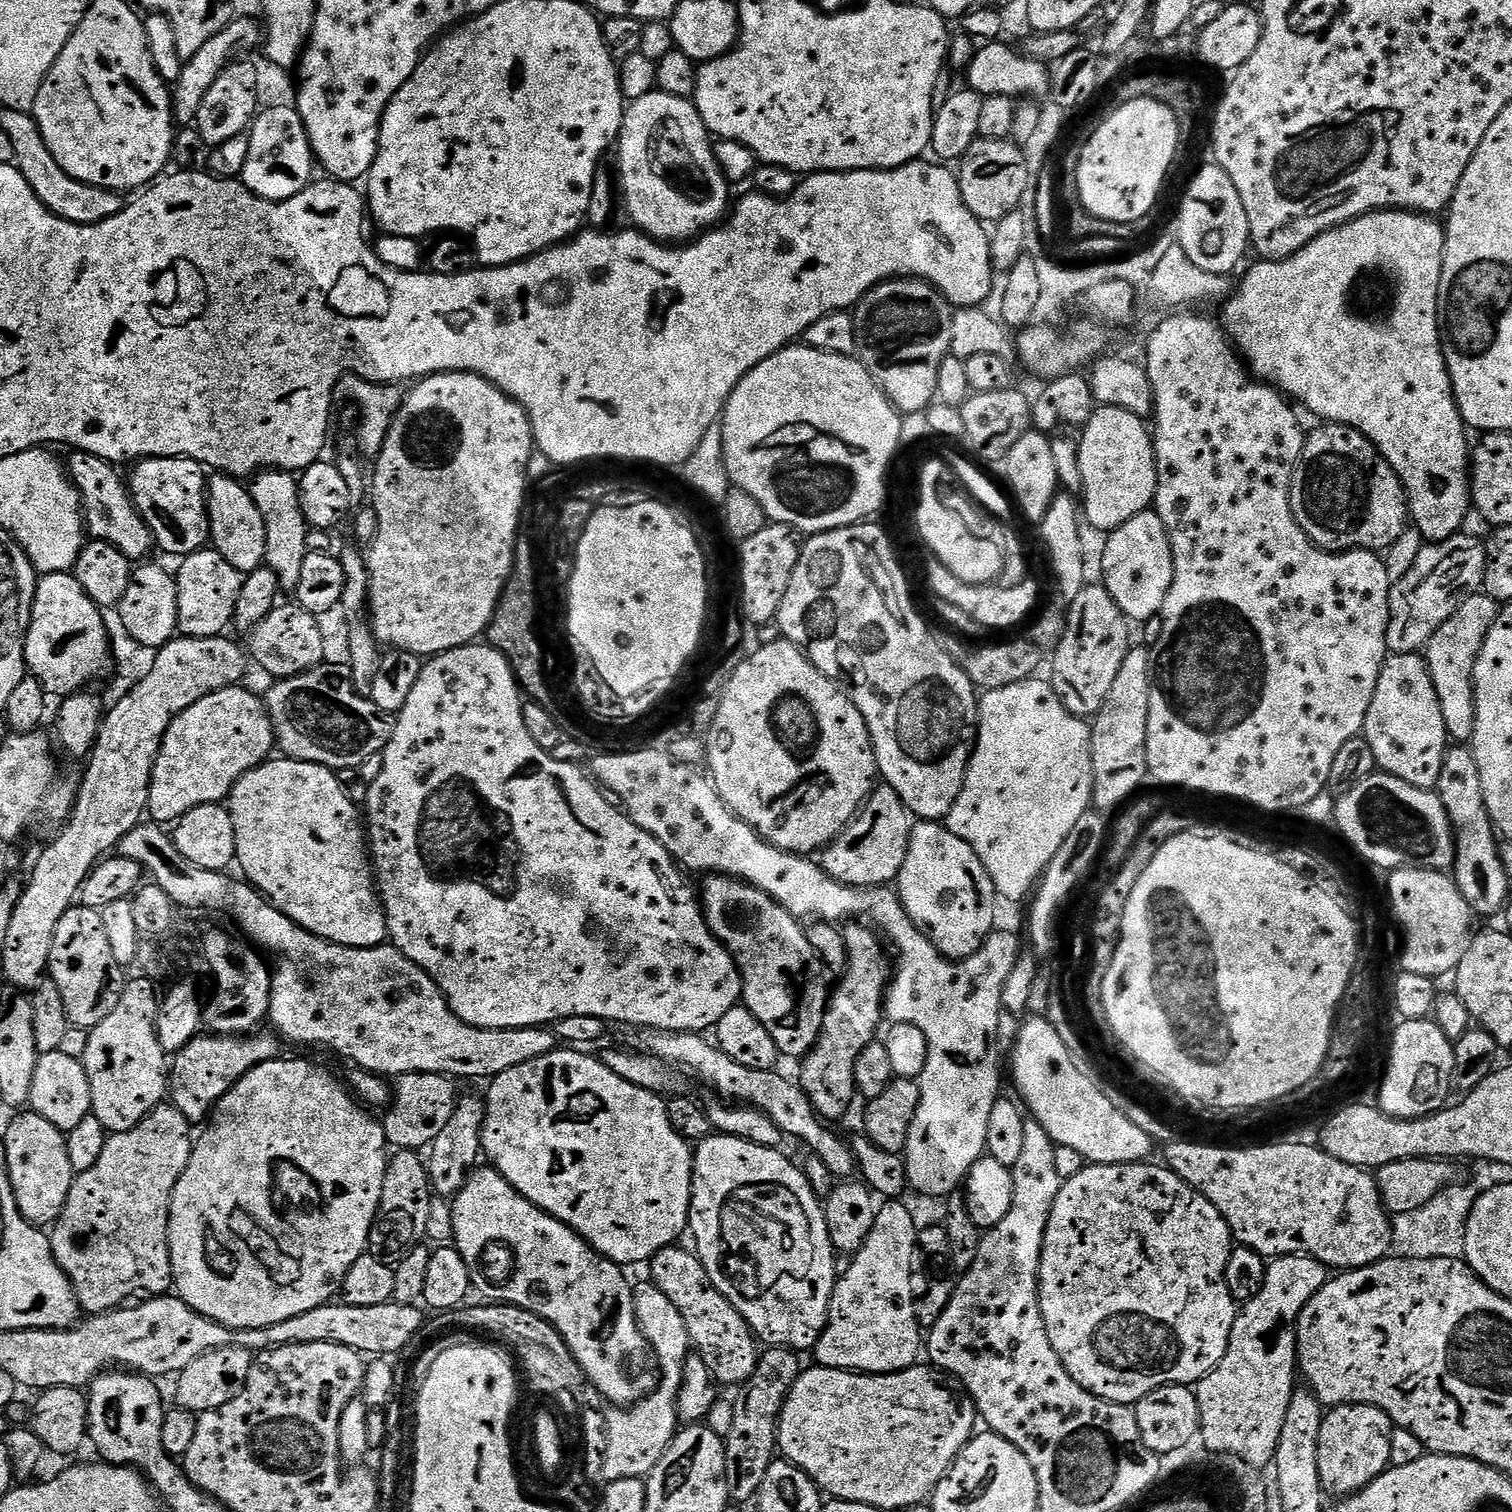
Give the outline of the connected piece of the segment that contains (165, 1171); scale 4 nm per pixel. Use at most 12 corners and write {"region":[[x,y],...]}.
{"region":[[193,1125],[111,1133],[50,1232],[88,1314],[173,1287]]}

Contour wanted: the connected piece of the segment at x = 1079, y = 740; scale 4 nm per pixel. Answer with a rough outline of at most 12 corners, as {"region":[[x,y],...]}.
{"region":[[1047,679],[987,690],[946,826],[1027,901],[1093,807]]}

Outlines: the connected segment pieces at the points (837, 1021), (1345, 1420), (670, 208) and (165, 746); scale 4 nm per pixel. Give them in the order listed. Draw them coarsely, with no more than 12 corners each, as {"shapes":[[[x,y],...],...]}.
{"shapes":[[[871,927],[843,929],[848,964],[798,1082],[830,1122],[856,1098],[894,975]],[[1342,1404],[1318,1434],[1318,1478],[1352,1496],[1388,1471],[1393,1427]],[[657,90],[620,127],[622,204],[657,242],[729,215],[692,100]],[[211,692],[170,722],[147,815],[227,801],[276,732],[259,695]]]}

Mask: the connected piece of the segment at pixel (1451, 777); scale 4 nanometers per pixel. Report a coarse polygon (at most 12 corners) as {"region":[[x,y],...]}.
{"region":[[1449,747],[1434,791],[1456,833],[1450,872],[1477,917],[1510,878],[1471,747]]}

